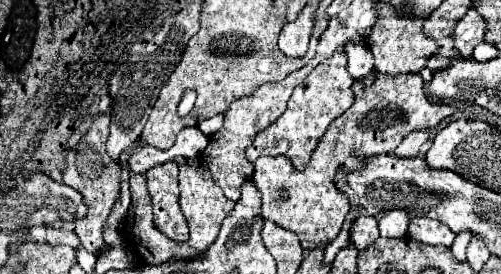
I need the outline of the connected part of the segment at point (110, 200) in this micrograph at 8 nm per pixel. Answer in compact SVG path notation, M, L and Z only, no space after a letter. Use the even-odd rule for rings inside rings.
M99 114L93 120L93 124L89 126L89 130L81 136L81 140L67 152L65 168L61 170L61 176L63 176L61 182L75 188L77 192L81 192L83 200L87 202L87 216L83 220L75 220L73 224L75 224L75 234L81 240L81 246L95 256L99 256L107 250L107 246L103 244L101 232L103 232L103 224L105 224L115 200L119 198L119 170L121 170L121 166L117 162L113 162L105 152L107 136L109 136L109 116Z

